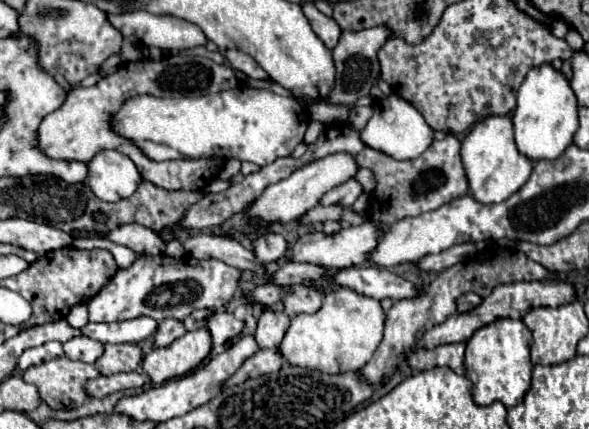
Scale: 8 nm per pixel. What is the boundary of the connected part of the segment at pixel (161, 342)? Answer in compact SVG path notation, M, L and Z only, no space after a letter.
M164 319L164 321L158 323L158 329L154 333L154 345L156 347L166 347L174 339L182 337L184 333L186 333L186 329L184 329L184 325L180 321L176 321L176 319Z

